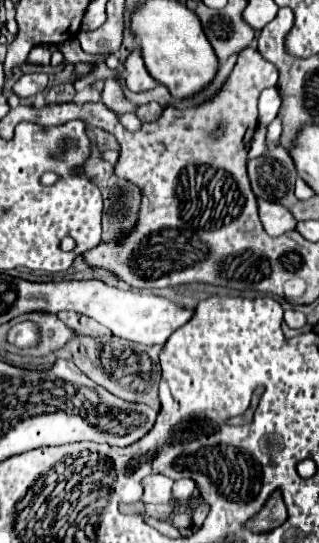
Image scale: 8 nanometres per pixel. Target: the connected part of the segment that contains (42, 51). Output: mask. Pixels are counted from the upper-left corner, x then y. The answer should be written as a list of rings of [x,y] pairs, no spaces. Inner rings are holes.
[[[43,45],[43,47],[35,47],[31,53],[29,53],[29,63],[49,63],[49,57],[51,57],[51,47],[49,45]]]

